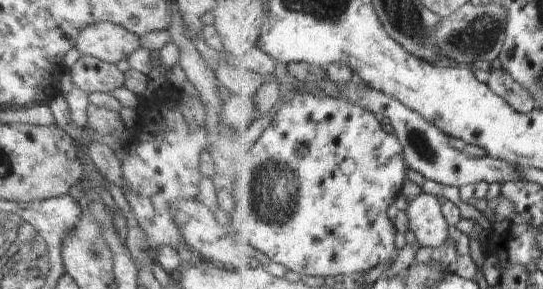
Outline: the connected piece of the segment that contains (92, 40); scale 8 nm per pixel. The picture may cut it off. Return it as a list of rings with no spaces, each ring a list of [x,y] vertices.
[[[104,21],[85,26],[78,35],[75,47],[82,55],[90,55],[101,61],[116,64],[141,48],[137,34],[117,24]]]

